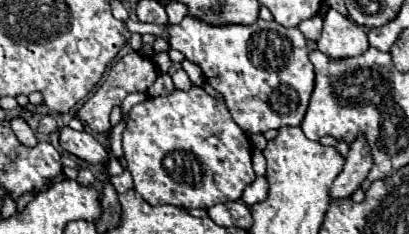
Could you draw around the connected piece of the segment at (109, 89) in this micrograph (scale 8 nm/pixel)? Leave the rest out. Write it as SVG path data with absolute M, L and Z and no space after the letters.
M138 52L126 54L124 58L120 58L120 60L110 68L110 72L108 72L104 84L96 90L96 94L94 94L90 100L86 100L84 106L78 110L80 120L84 120L94 132L106 132L106 130L110 130L110 120L108 120L108 118L110 118L110 110L112 110L116 104L120 104L128 94L132 94L132 92L136 92L136 90L138 90L138 92L146 92L146 90L154 84L156 76L158 76L158 72L156 72L156 66L154 66L154 62L152 62L150 58L146 58L146 56L138 54Z

